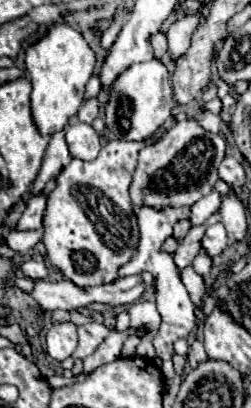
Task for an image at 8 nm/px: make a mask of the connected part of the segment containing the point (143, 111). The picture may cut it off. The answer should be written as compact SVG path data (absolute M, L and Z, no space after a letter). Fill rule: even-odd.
M152 58L148 62L140 62L140 64L132 64L128 66L122 74L118 74L118 78L114 80L112 84L112 94L118 96L118 98L124 98L124 100L130 100L130 108L132 108L132 114L130 114L130 128L128 132L122 128L122 124L118 122L118 116L116 116L116 106L118 102L112 100L108 102L108 114L106 114L106 120L108 120L108 130L120 138L120 140L148 140L156 130L160 130L168 120L172 117L178 116L184 112L188 118L202 118L206 112L210 114L216 114L220 116L224 112L222 104L220 104L219 98L214 98L212 102L204 102L204 100L196 100L192 104L176 105L172 100L172 86L170 86L170 72L166 68L166 64L158 58Z

